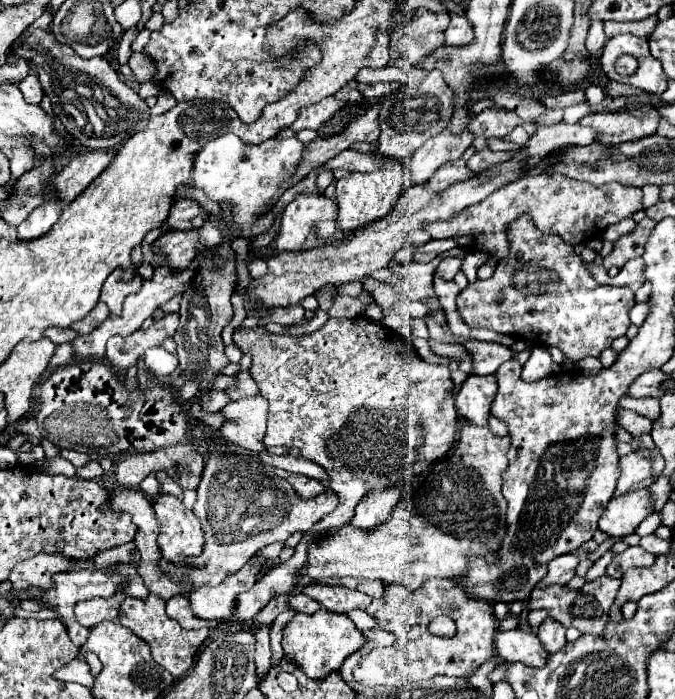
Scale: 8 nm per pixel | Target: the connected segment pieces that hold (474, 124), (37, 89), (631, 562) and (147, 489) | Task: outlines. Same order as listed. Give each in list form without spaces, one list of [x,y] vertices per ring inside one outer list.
[[[483,110],[471,120],[469,132],[473,136],[483,136],[483,138],[503,138],[507,136],[515,126],[522,126],[529,135],[534,134],[536,126],[531,121],[519,118],[515,112],[507,110]]]
[[[29,74],[23,82],[19,82],[19,90],[27,98],[27,102],[31,102],[31,104],[39,104],[43,100],[43,94],[45,94],[35,74]]]
[[[629,546],[625,552],[613,556],[611,564],[607,566],[607,576],[609,578],[621,578],[625,570],[635,568],[635,566],[651,566],[655,562],[655,556],[643,550],[641,546]]]
[[[149,476],[147,480],[143,480],[143,482],[141,482],[141,490],[143,490],[143,494],[147,494],[149,498],[157,498],[157,496],[161,494],[159,482],[157,482],[155,476]]]

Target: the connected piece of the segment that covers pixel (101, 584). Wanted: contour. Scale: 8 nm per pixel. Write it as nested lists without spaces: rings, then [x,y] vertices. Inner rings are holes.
[[[121,564],[121,566],[117,568],[117,572],[113,572],[111,576],[105,574],[103,570],[69,570],[69,572],[63,572],[63,574],[55,574],[51,590],[47,590],[47,592],[31,590],[31,592],[37,596],[37,602],[47,604],[49,608],[53,608],[55,612],[59,612],[59,614],[65,618],[67,628],[69,628],[71,642],[73,642],[77,648],[81,648],[81,646],[85,644],[87,636],[89,636],[89,628],[83,628],[83,626],[79,626],[79,624],[75,622],[75,618],[73,618],[73,608],[75,608],[75,604],[81,602],[81,600],[91,600],[91,598],[109,598],[109,596],[117,594],[117,584],[123,582],[123,580],[129,582],[129,588],[125,588],[123,592],[129,592],[131,596],[141,598],[141,600],[149,596],[149,590],[145,588],[143,582],[139,582],[137,570],[135,570],[133,564]]]

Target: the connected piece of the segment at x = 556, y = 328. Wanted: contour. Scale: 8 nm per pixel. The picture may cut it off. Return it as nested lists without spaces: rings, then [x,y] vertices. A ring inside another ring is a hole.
[[[521,214],[517,220],[513,220],[507,226],[507,240],[509,240],[509,256],[507,260],[499,260],[493,276],[489,280],[477,280],[475,284],[467,286],[457,296],[457,312],[469,326],[489,328],[499,334],[509,334],[513,338],[527,340],[533,346],[555,346],[571,360],[579,362],[585,356],[599,356],[605,348],[611,346],[611,342],[619,336],[625,336],[629,322],[629,312],[637,304],[635,294],[627,286],[611,286],[611,284],[599,284],[591,270],[583,264],[583,260],[575,254],[571,244],[565,244],[563,238],[555,232],[539,232],[535,228],[535,222],[529,214]],[[513,272],[541,272],[537,274],[539,280],[515,280]],[[545,272],[557,272],[559,282],[549,280],[549,286],[543,286],[539,282],[545,282]]]

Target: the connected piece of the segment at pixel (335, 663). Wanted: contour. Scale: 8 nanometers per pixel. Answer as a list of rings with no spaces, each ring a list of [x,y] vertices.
[[[317,610],[315,614],[295,614],[283,628],[283,650],[289,662],[299,666],[307,678],[323,680],[339,670],[343,660],[363,646],[363,634],[345,614]]]

